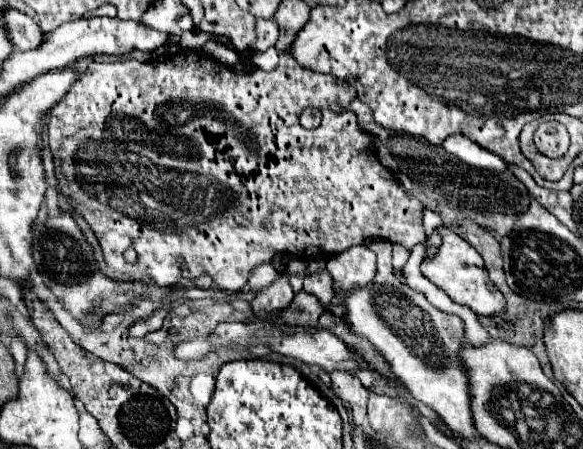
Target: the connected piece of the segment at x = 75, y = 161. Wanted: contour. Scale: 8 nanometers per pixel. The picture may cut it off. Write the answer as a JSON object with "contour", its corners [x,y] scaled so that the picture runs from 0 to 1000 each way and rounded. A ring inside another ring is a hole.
{"contour":[[[310,114],[290,127],[286,136],[208,136],[208,140],[156,140],[149,158],[136,171],[132,189],[118,203],[111,225],[101,225],[87,243],[87,269],[84,269],[84,323],[94,354],[98,376],[98,416],[108,416],[108,430],[122,443],[125,461],[160,510],[170,550],[177,559],[184,595],[218,608],[228,617],[242,612],[242,621],[252,621],[273,639],[293,639],[304,635],[314,617],[310,590],[321,595],[328,608],[328,621],[355,608],[365,617],[369,639],[386,648],[413,648],[424,635],[427,604],[441,595],[451,581],[465,581],[472,563],[499,563],[513,577],[533,577],[540,568],[568,568],[585,563],[605,546],[623,546],[643,532],[657,532],[667,541],[681,541],[695,555],[712,550],[715,541],[729,541],[729,514],[722,501],[722,470],[726,452],[698,439],[691,416],[678,408],[667,376],[660,376],[647,359],[643,323],[626,301],[623,287],[612,278],[612,256],[599,243],[599,229],[609,220],[612,207],[605,207],[605,194],[599,185],[554,163],[537,163],[533,154],[523,154],[496,127],[496,118],[482,118],[482,136],[472,158],[451,158],[437,154],[427,163],[403,163],[400,154],[365,136],[352,118],[341,114]],[[581,229],[588,234],[585,252],[571,252],[568,234]],[[527,238],[544,238],[554,256],[554,269],[547,278],[547,292],[527,292],[513,274],[513,256]],[[218,550],[228,550],[238,563],[235,590],[218,590],[211,577],[211,559]]]}

